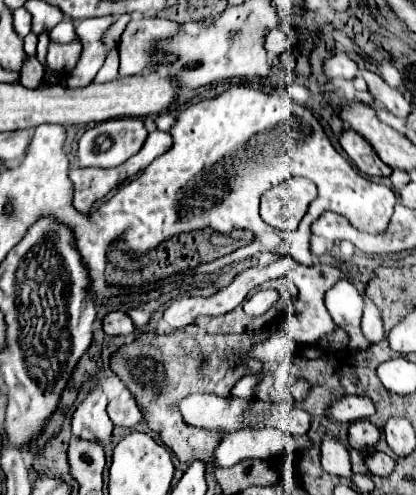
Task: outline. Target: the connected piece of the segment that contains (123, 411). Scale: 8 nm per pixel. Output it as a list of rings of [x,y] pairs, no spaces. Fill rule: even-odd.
[[[117,376],[105,377],[101,387],[108,394],[108,415],[114,425],[136,427],[142,421],[142,411],[136,405],[134,395]]]

